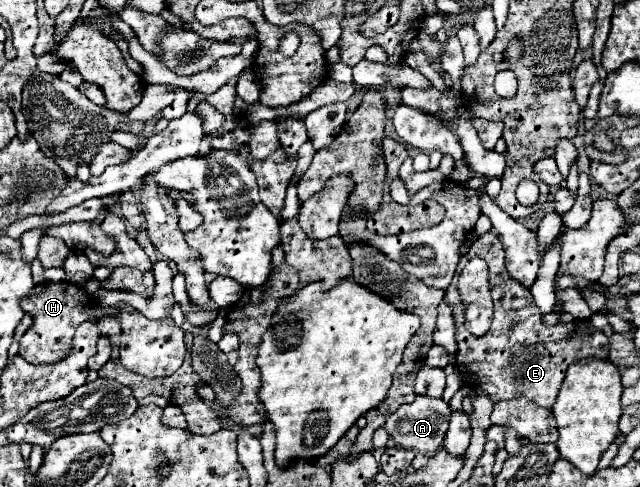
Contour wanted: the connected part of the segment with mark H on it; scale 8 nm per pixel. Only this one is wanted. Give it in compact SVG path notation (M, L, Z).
M70 282L36 284L32 296L28 296L20 302L22 310L34 318L34 324L18 340L20 342L20 356L32 364L48 364L48 362L62 360L68 354L68 350L72 348L72 336L74 336L76 326L84 320L96 320L92 314L88 314L84 310L86 300L90 300L94 304L94 298L86 296L82 286L76 286Z

